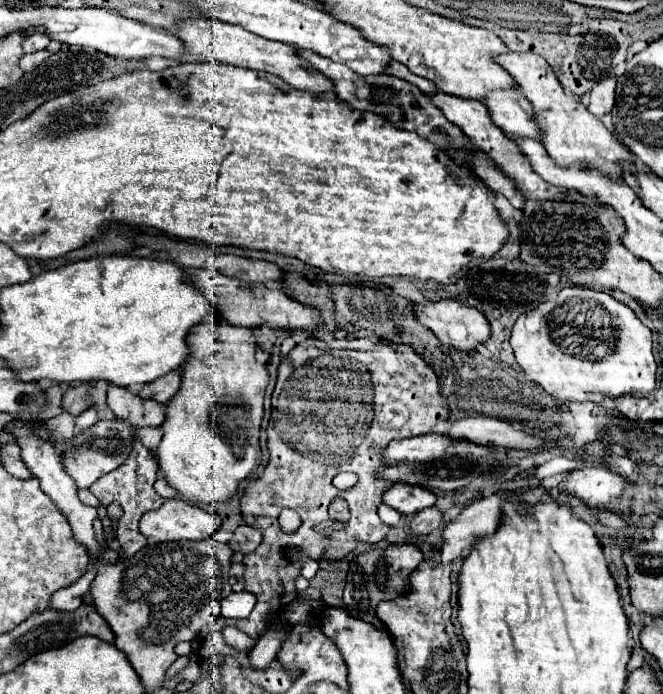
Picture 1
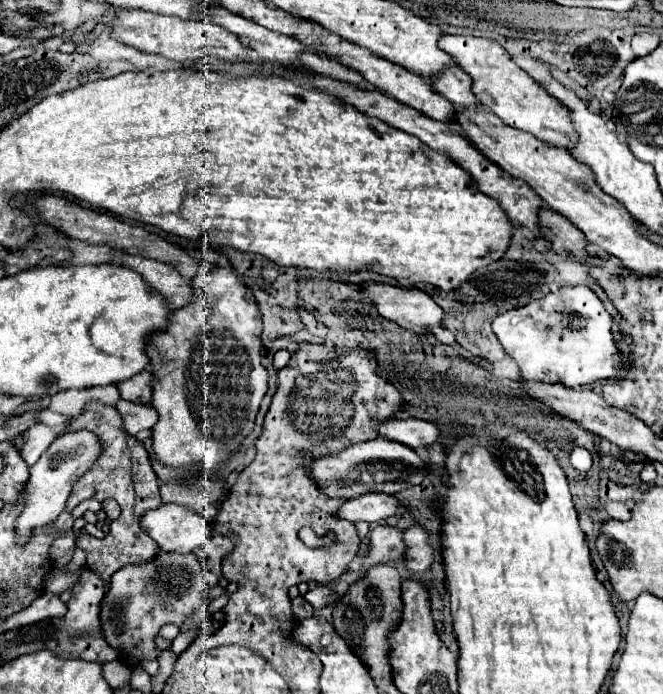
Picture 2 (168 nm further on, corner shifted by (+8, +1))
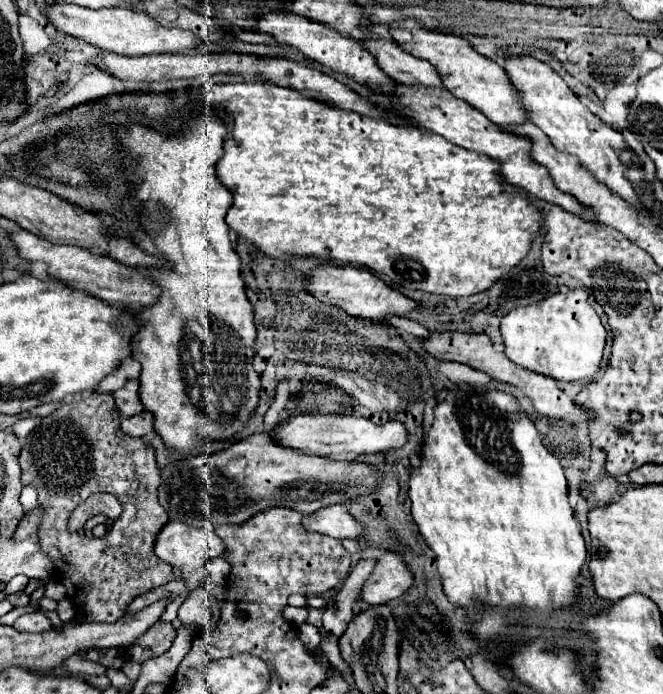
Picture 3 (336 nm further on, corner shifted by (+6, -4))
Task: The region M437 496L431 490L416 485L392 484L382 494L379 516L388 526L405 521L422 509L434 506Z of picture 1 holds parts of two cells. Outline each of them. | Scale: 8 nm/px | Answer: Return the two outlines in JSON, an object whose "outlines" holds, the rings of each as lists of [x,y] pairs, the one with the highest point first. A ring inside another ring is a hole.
{"outlines":[[[[392,484],[382,494],[381,504],[392,507],[405,518],[409,518],[422,509],[434,506],[437,496],[431,490],[416,485]]],[[[384,504],[379,505],[379,516],[382,522],[388,526],[394,526],[405,521],[405,517],[402,516],[401,513],[394,511],[392,507],[388,507],[388,505]]]]}

